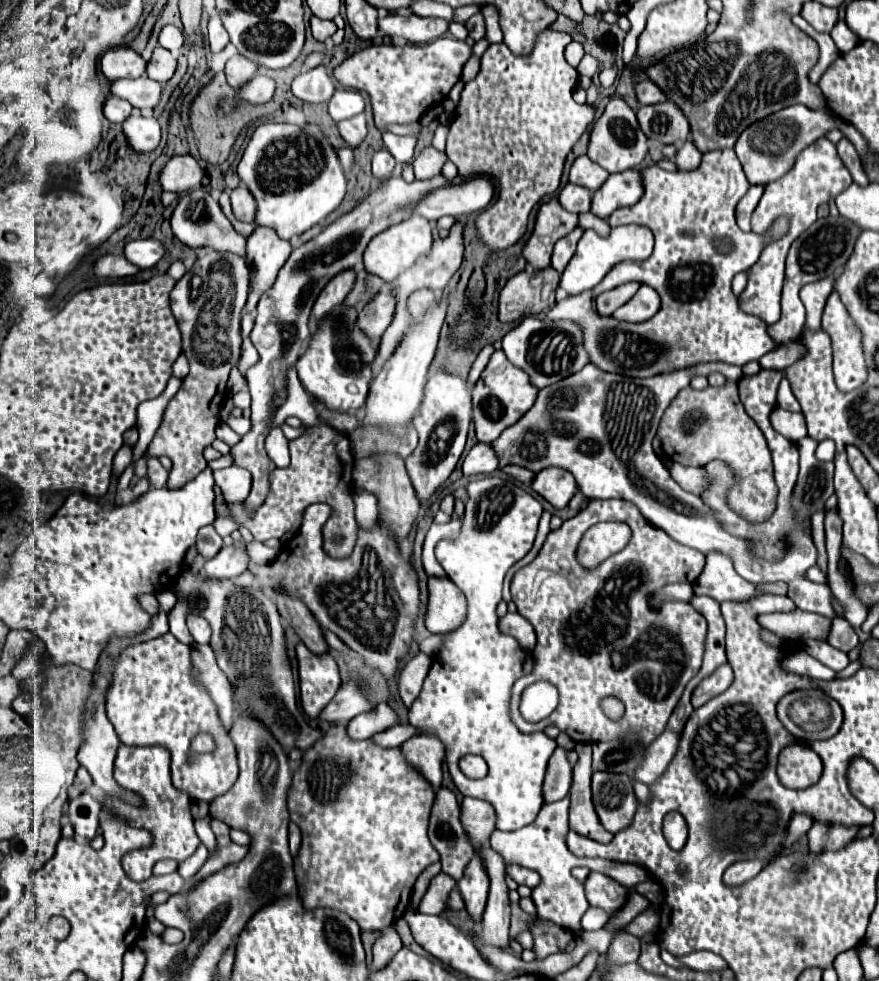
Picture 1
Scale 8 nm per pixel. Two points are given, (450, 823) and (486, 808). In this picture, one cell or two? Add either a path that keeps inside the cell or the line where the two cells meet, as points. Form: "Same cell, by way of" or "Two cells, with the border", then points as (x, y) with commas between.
Two cells, with the border (461, 805), (460, 815), (462, 827), (465, 828), (466, 835), (468, 836), (468, 839), (470, 840), (472, 847), (475, 848)

